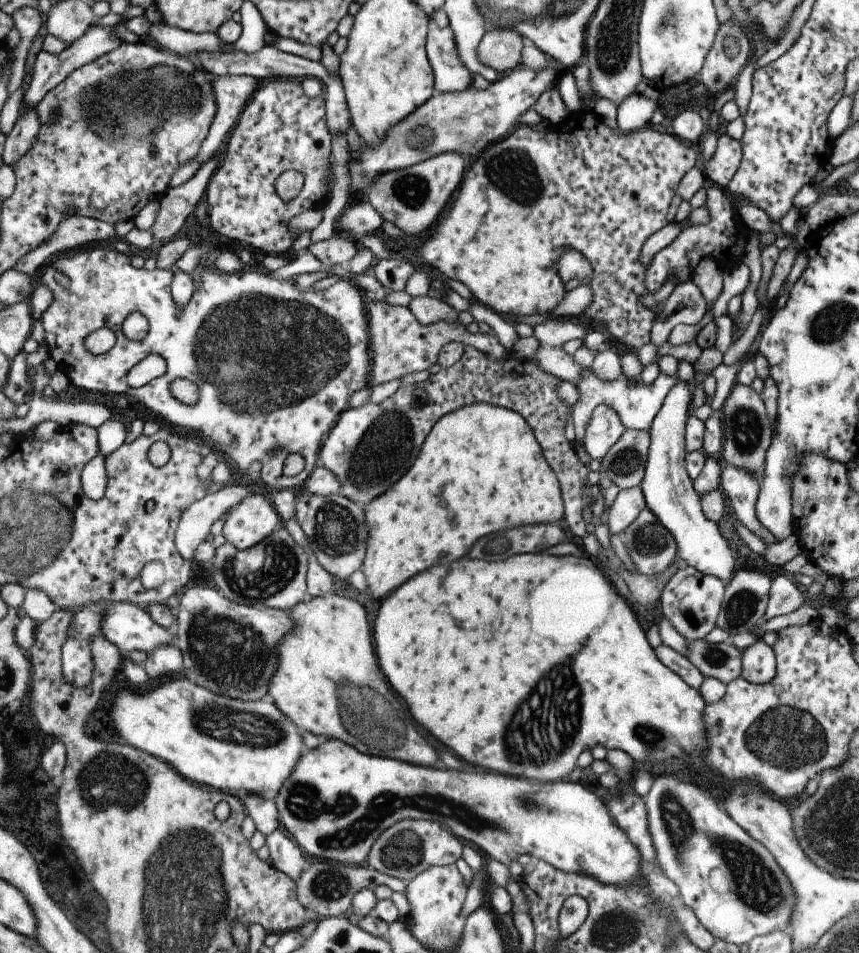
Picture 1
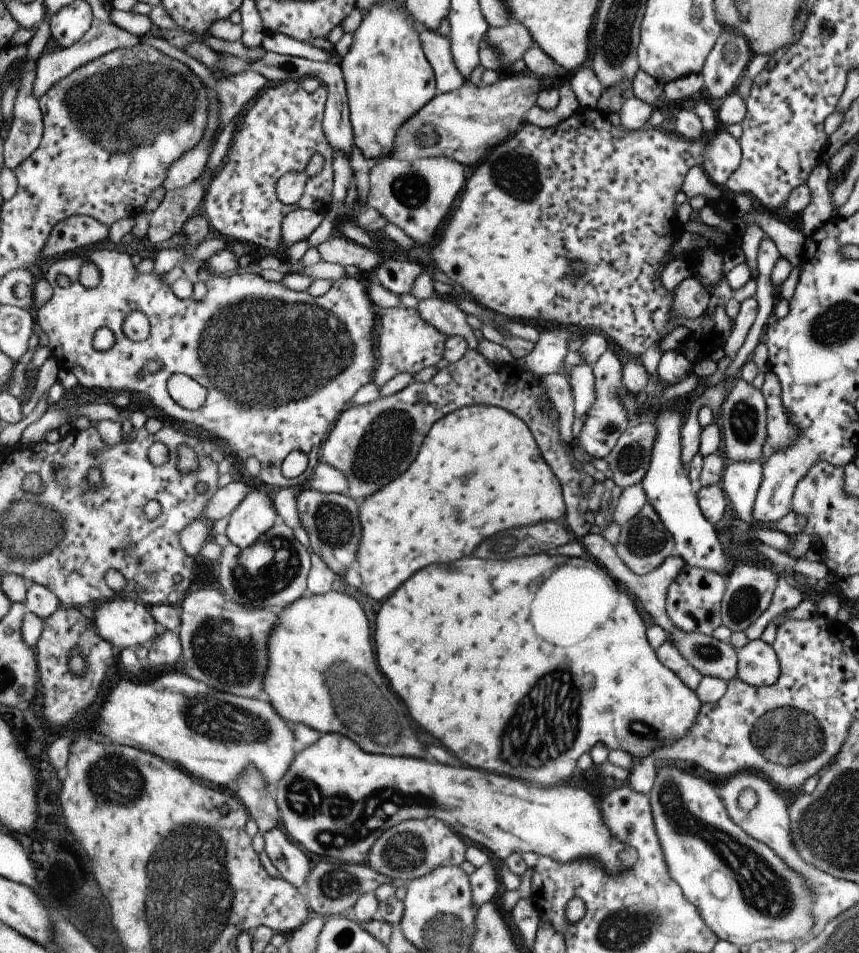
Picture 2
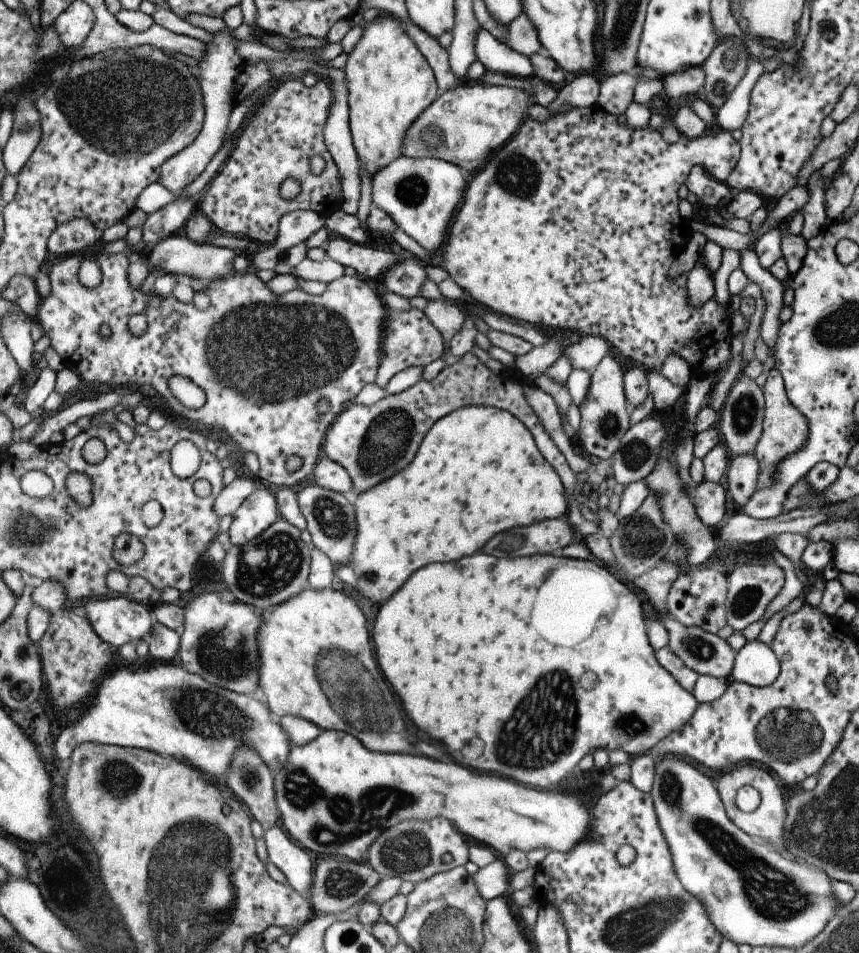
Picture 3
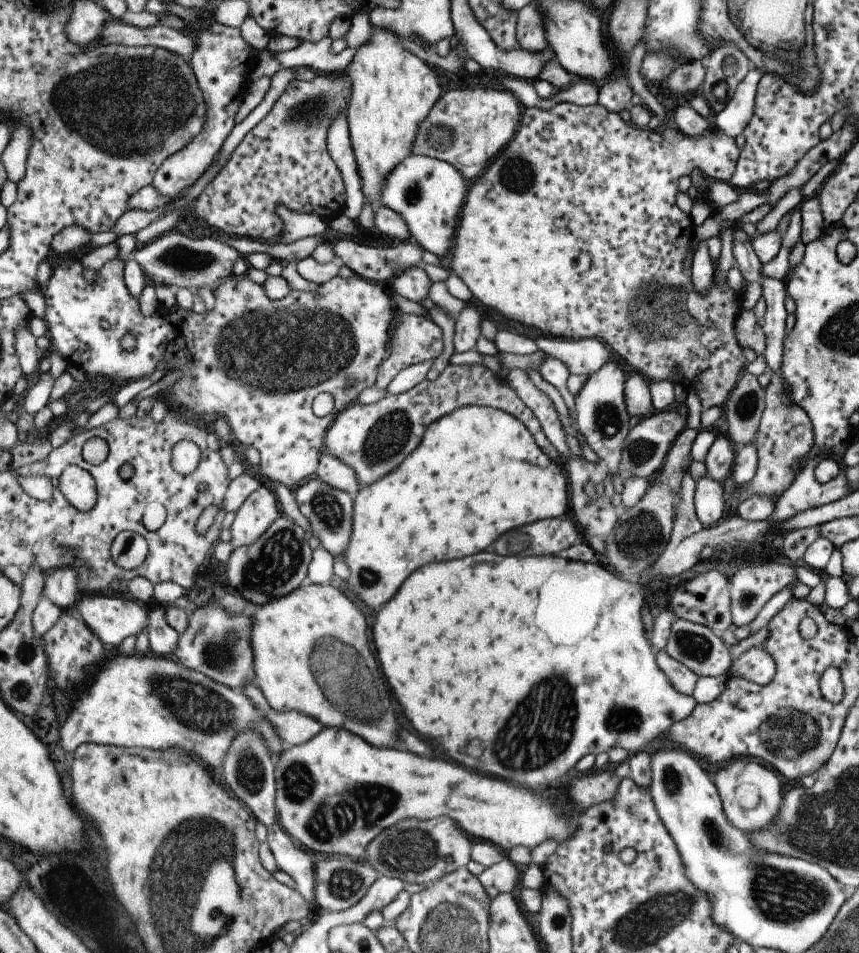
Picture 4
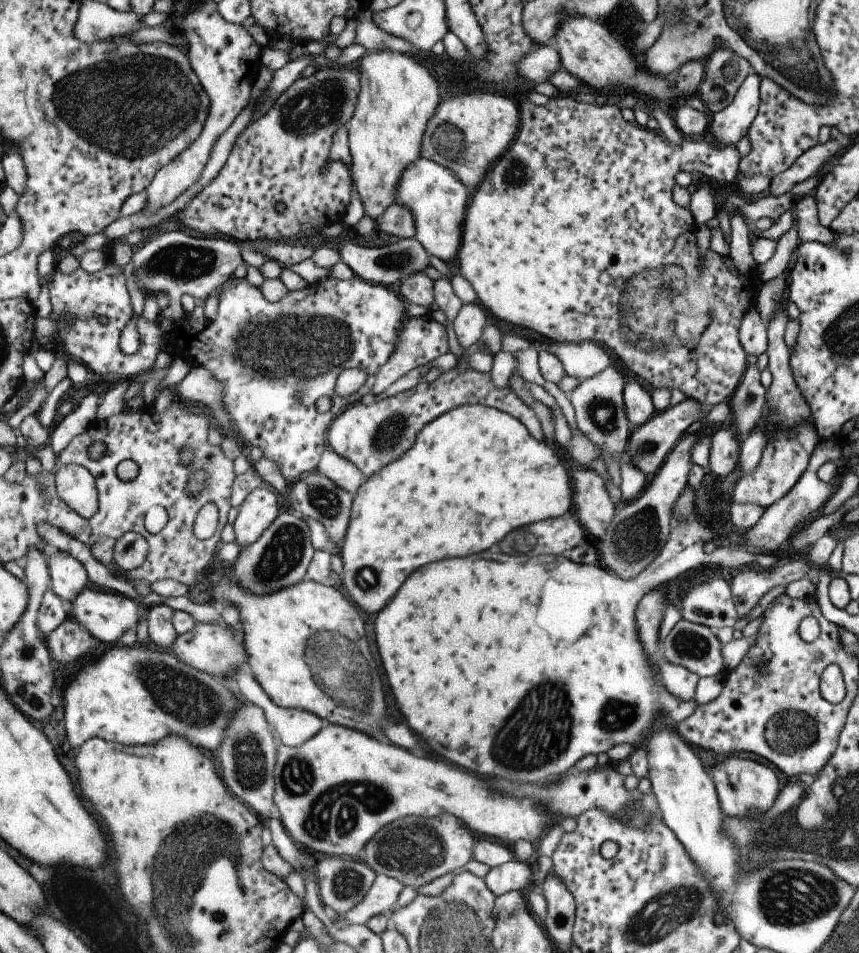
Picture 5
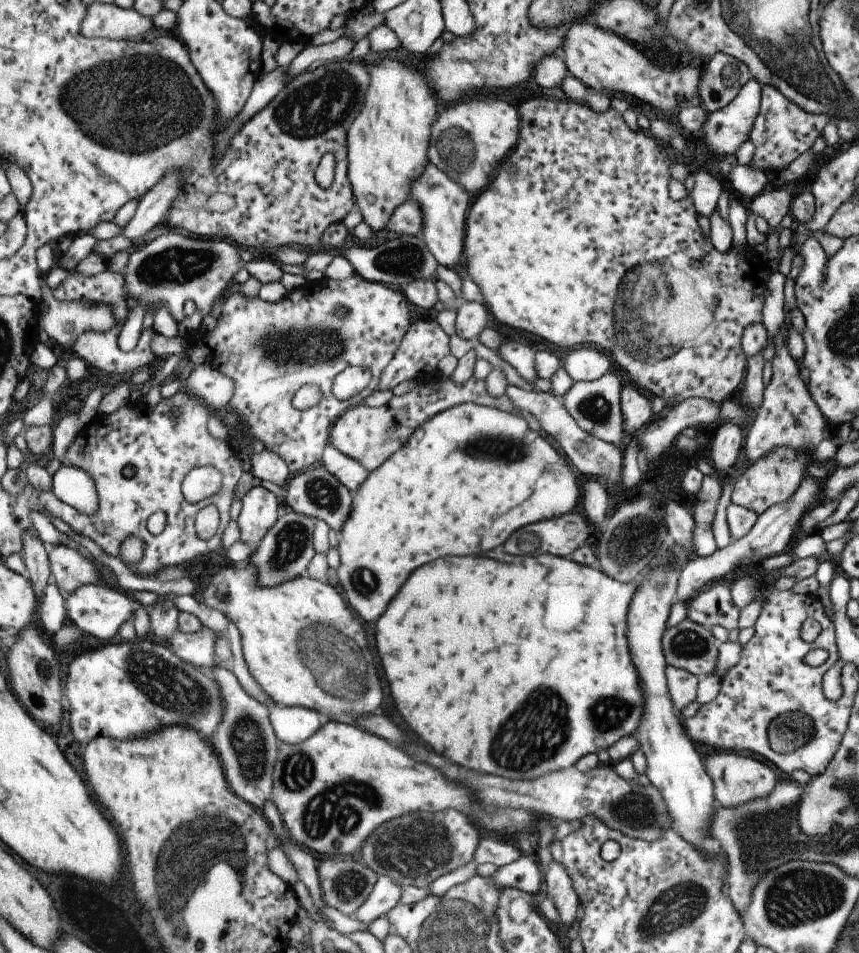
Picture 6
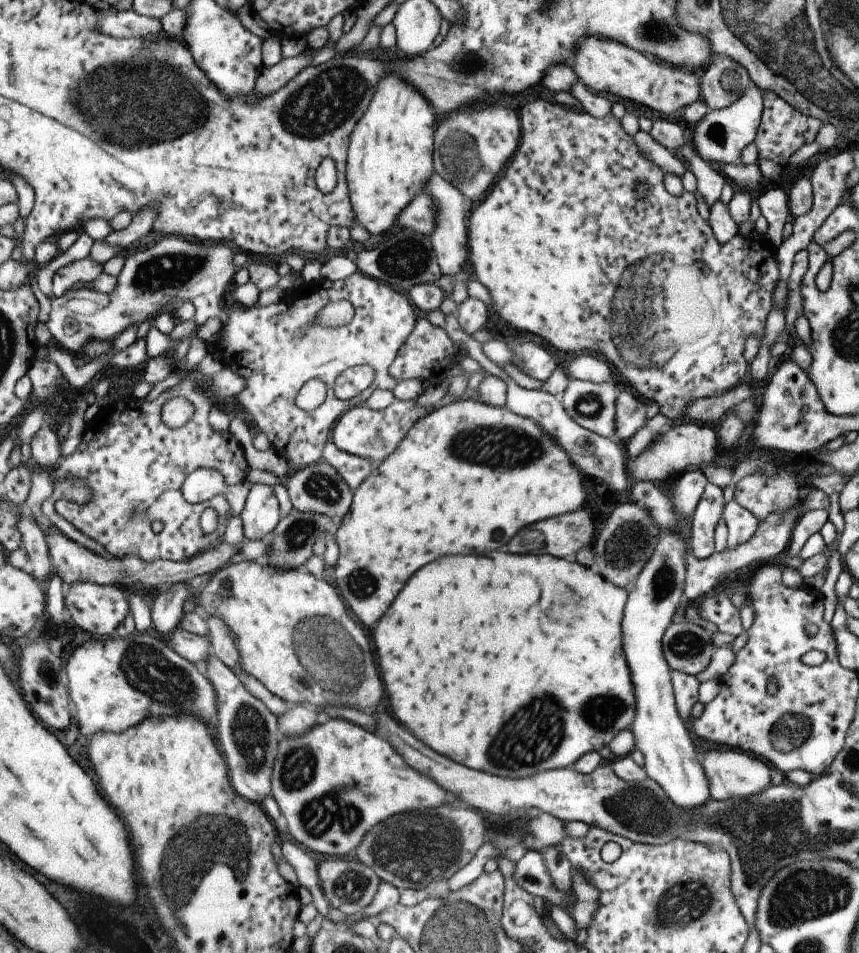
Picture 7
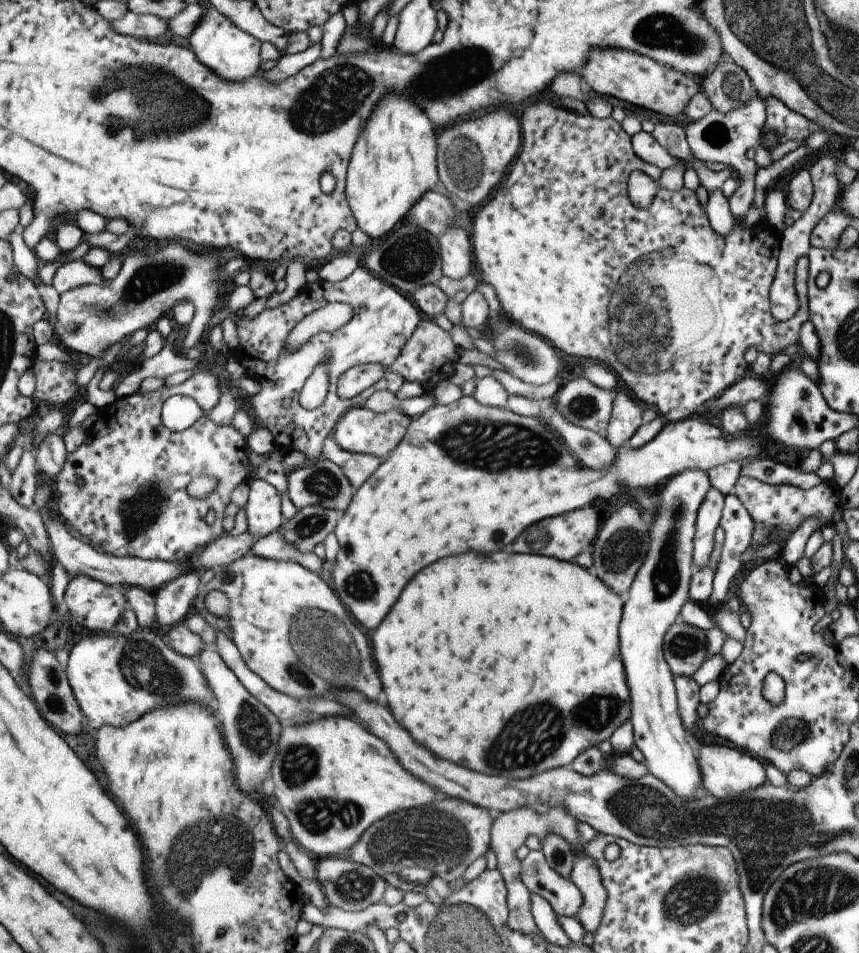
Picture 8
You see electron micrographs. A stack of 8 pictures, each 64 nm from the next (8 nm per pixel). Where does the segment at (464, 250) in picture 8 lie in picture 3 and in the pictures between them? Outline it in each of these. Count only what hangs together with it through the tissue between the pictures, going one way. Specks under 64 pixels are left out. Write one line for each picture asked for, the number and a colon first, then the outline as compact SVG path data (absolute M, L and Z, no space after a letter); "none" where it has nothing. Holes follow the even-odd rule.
3: M401 158L391 162L385 170L373 176L373 204L389 212L401 226L401 230L411 236L419 246L437 254L451 234L453 216L463 200L467 180L463 168L453 162L437 158Z
4: M411 156L389 176L383 192L383 206L399 212L407 220L415 240L427 252L443 258L453 252L453 244L457 240L457 222L465 206L467 192L467 182L453 164L425 156Z
5: M429 158L417 160L409 166L397 188L397 204L405 204L413 210L419 230L417 238L423 246L427 246L431 256L437 256L443 262L459 258L463 248L463 220L465 208L469 206L469 190L455 172Z
6: M429 164L423 178L413 184L413 196L423 206L425 218L423 218L423 238L427 240L429 248L441 262L441 266L453 270L457 264L465 258L465 228L467 228L467 208L471 206L471 196L463 190L459 182L455 182L447 172L443 172L439 166Z
7: M435 174L433 180L429 180L425 192L429 192L439 204L439 220L437 220L439 226L437 226L437 232L433 234L433 246L437 250L443 276L461 278L461 272L467 260L471 260L471 240L469 240L469 228L467 228L467 216L465 216L467 196L457 186L453 186L449 180L445 180L441 174Z

